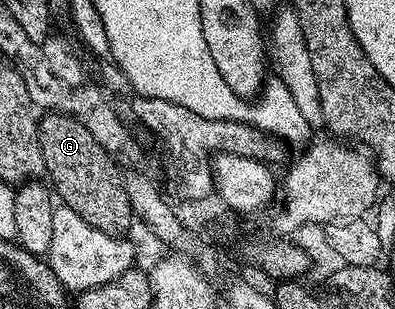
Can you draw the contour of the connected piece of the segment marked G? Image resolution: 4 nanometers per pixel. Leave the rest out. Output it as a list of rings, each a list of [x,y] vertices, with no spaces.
[[[47,112],[39,119],[41,156],[45,160],[45,171],[51,179],[50,185],[62,205],[73,208],[81,220],[93,224],[106,234],[126,235],[133,223],[131,205],[127,195],[124,175],[119,175],[116,159],[73,116]]]

